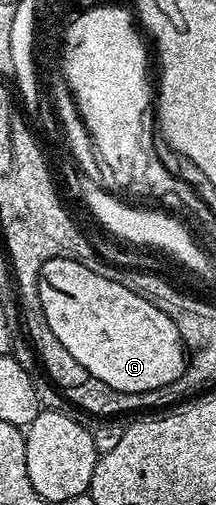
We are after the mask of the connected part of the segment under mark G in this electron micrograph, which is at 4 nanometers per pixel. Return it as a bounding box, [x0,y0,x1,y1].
[38,258,186,391]

